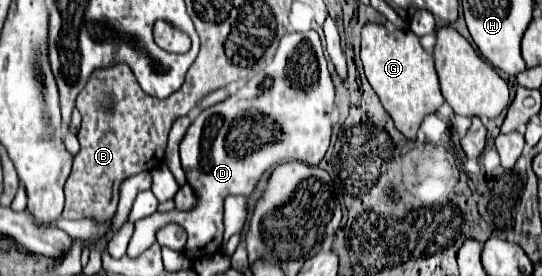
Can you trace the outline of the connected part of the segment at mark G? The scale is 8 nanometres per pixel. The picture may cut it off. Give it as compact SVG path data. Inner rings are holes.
M367 23L361 31L361 61L371 87L377 91L381 105L389 111L395 127L411 141L417 139L417 129L425 115L435 113L443 103L433 57L421 47L419 37L411 31L387 31L383 25Z

